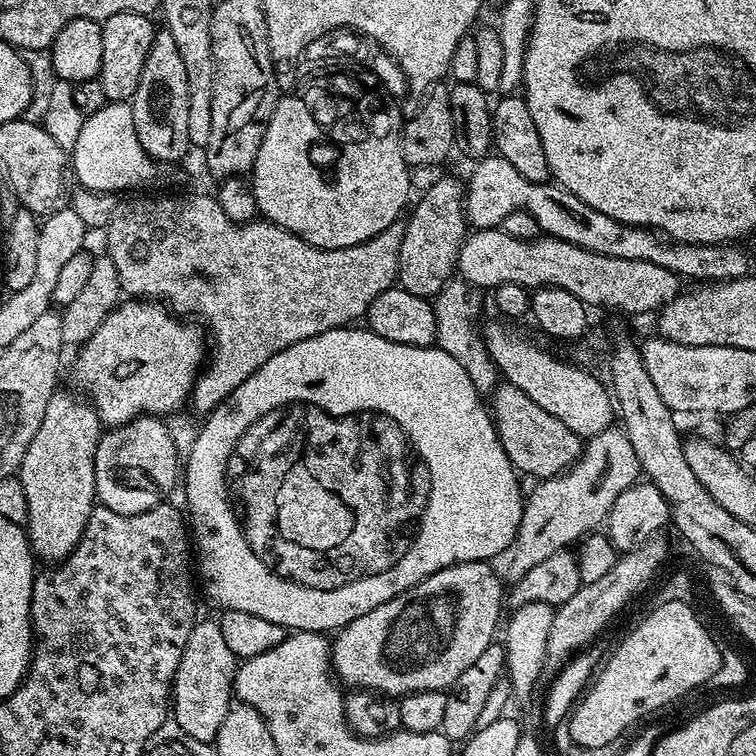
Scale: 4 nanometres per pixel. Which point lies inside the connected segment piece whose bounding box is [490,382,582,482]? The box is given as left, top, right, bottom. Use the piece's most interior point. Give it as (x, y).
(536, 443)

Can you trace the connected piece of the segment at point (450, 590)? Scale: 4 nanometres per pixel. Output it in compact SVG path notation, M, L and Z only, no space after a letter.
M462 562L454 566L446 566L446 570L438 570L438 574L430 574L420 584L410 590L390 598L382 606L370 610L370 614L362 614L362 618L354 618L354 622L335 633L332 645L332 670L335 679L341 685L352 690L379 692L389 698L403 698L412 692L422 690L438 690L451 688L452 683L466 670L466 666L478 659L482 650L490 646L496 639L496 627L501 627L500 599L505 599L506 588L500 585L491 563Z

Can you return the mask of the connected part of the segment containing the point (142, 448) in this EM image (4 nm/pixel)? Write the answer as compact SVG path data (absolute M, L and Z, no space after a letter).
M143 414L129 424L109 427L94 454L96 499L118 514L142 514L165 503L175 482L176 452L171 430L159 416Z

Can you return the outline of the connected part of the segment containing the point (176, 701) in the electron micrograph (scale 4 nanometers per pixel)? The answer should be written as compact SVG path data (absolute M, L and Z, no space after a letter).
M215 619L197 622L190 630L190 638L186 638L186 650L182 650L182 662L178 662L176 676L172 679L170 697L171 715L190 738L207 744L215 741L234 700L237 667L238 657L226 646L219 623Z

